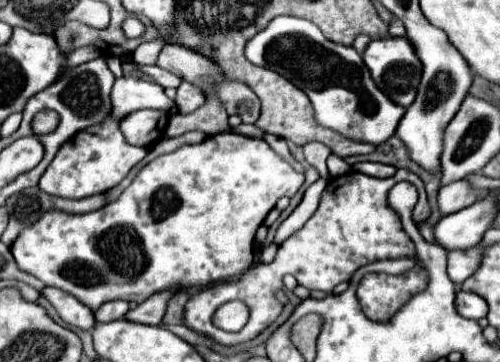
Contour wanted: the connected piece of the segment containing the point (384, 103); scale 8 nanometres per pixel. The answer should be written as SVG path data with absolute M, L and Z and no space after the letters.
M279 16L269 22L265 30L255 34L247 46L245 56L255 66L279 72L299 90L303 90L315 110L315 120L341 132L349 140L369 142L373 146L385 142L393 136L405 108L399 108L371 80L367 66L363 64L359 52L353 46L343 46L327 40L321 30L303 18Z

